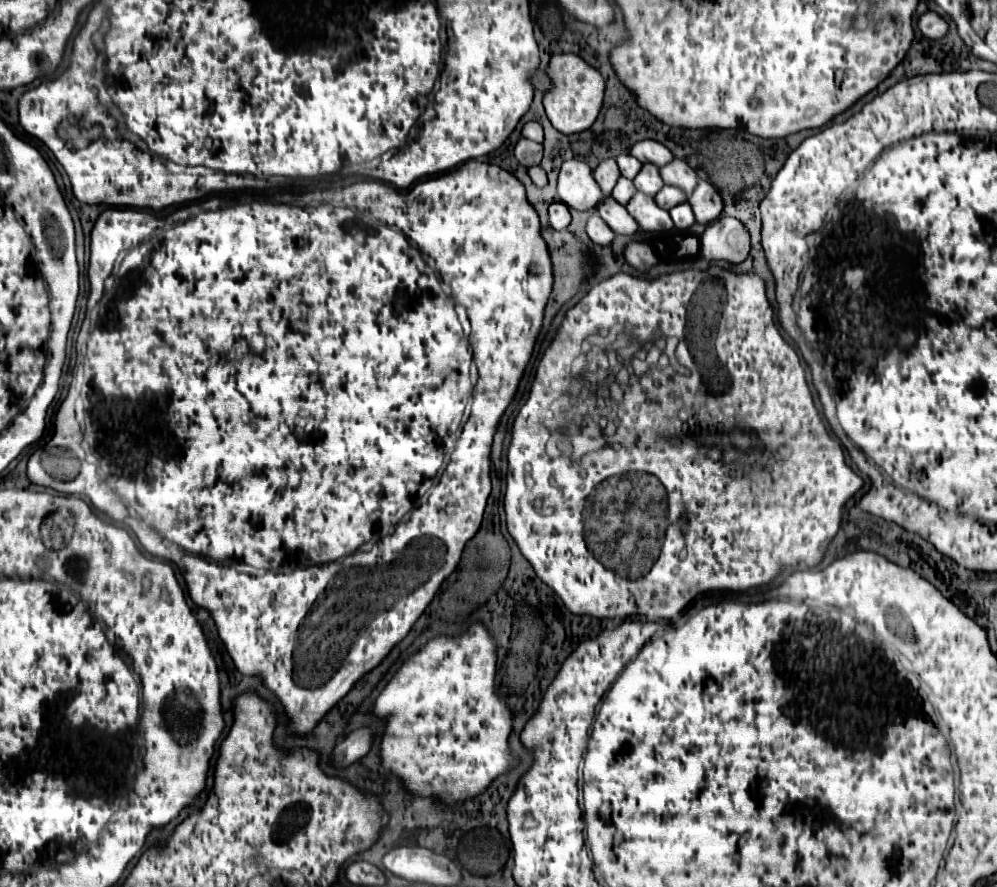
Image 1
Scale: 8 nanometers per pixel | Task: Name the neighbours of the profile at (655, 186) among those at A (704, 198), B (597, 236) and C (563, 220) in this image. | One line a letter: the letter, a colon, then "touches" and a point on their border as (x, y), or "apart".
A: apart
B: apart
C: apart

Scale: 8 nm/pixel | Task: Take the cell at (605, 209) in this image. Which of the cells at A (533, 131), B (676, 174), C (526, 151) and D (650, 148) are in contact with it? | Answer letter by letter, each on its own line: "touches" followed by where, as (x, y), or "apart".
A: apart
B: apart
C: apart
D: apart

